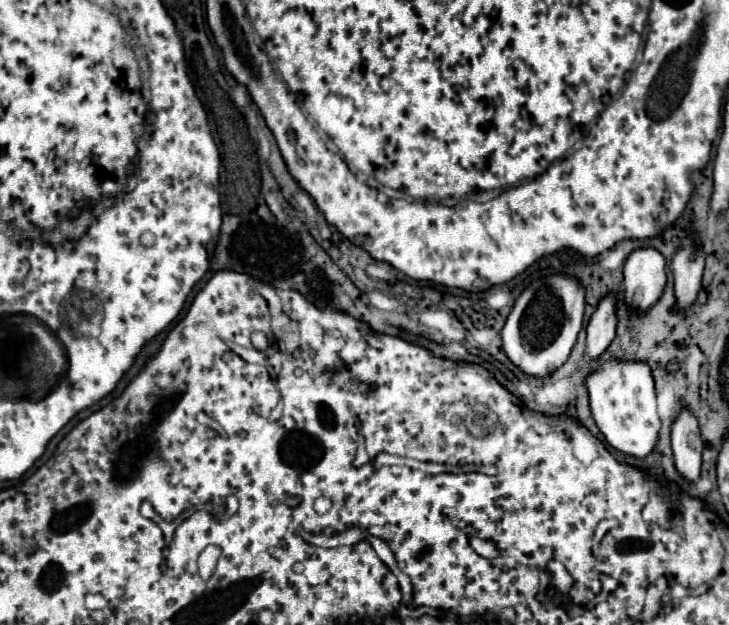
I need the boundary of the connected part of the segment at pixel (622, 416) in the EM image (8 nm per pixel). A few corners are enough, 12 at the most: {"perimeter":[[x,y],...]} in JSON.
{"perimeter":[[612,360],[586,380],[606,442],[646,458],[660,432],[648,364]]}

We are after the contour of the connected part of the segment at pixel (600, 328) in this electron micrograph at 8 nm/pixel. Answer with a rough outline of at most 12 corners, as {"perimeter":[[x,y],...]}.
{"perimeter":[[616,296],[600,300],[586,328],[586,350],[596,360],[616,334]]}

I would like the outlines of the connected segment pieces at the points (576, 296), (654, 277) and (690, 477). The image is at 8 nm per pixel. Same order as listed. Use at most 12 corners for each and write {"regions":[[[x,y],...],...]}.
{"regions":[[[570,276],[530,284],[502,342],[534,378],[570,356],[584,288]],[[642,248],[624,264],[628,310],[650,310],[666,286],[666,260]],[[682,410],[672,426],[674,466],[686,482],[700,476],[696,418]]]}

